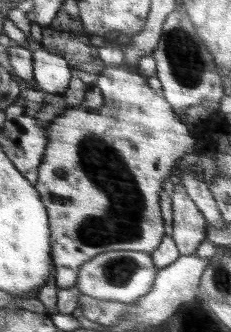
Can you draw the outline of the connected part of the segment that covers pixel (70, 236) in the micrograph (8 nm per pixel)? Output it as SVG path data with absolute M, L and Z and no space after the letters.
M124 66L105 67L98 78L98 86L102 92L103 104L98 109L89 109L78 106L78 108L67 108L62 114L53 118L46 124L48 142L45 146L44 158L39 167L38 180L33 186L38 186L42 190L42 198L46 198L46 206L50 206L50 226L54 226L54 266L55 279L58 290L70 289L77 284L77 276L81 266L98 254L112 251L136 251L152 253L158 248L161 241L164 240L164 220L160 214L160 192L164 184L164 176L168 178L172 168L180 158L187 154L193 154L195 151L194 138L190 136L188 128L184 122L178 122L178 114L170 106L170 103L158 92L154 92L146 78L140 76L140 73L134 74Z

